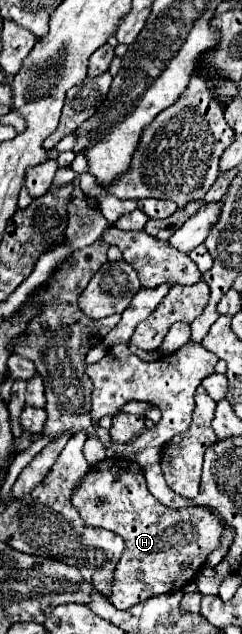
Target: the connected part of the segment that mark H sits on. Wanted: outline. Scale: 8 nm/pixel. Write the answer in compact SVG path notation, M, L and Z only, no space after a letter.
M112 457L104 459L90 467L86 477L76 485L72 491L72 505L78 509L80 517L86 525L92 527L104 527L124 539L124 553L118 561L112 593L106 595L108 601L114 603L116 609L130 609L136 603L142 603L150 597L174 593L182 589L186 583L192 583L196 573L206 563L208 553L220 547L224 523L208 509L208 507L186 507L186 509L168 509L164 507L146 487L146 477L142 469L134 461L128 461L124 457Z

